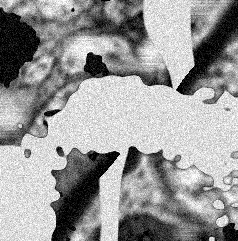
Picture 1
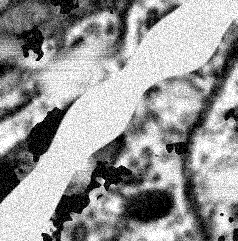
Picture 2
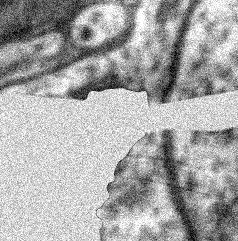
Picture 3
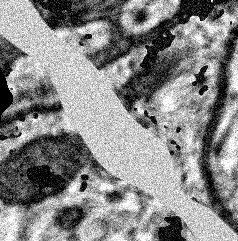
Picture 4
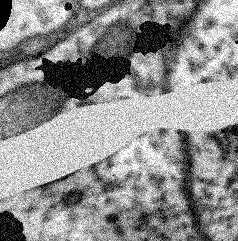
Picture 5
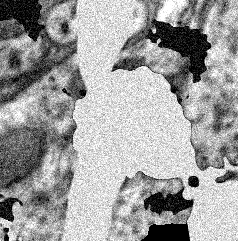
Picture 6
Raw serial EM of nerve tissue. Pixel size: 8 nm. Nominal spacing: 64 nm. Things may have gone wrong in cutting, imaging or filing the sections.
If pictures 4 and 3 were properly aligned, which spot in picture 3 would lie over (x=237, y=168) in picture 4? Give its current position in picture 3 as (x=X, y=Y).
(x=213, y=209)

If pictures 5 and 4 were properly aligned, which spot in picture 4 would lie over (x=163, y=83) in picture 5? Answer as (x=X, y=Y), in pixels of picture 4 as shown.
(x=219, y=75)

